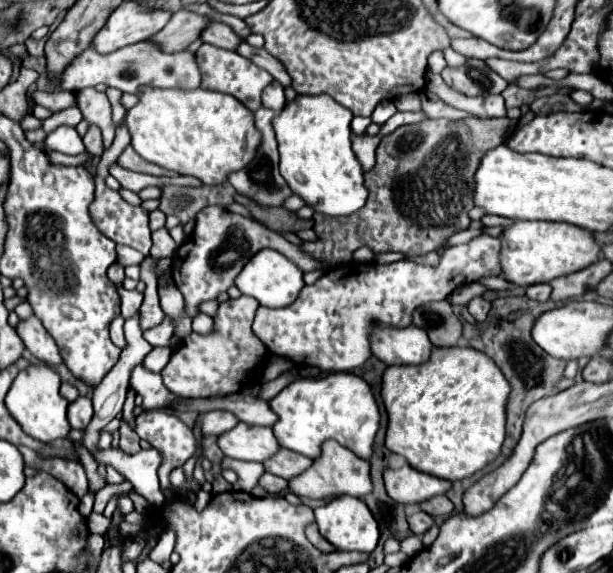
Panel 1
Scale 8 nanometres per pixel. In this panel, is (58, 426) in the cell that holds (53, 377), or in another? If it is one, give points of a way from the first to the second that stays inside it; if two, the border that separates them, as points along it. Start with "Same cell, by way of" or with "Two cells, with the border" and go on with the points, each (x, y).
Same cell, by way of (48, 402)

